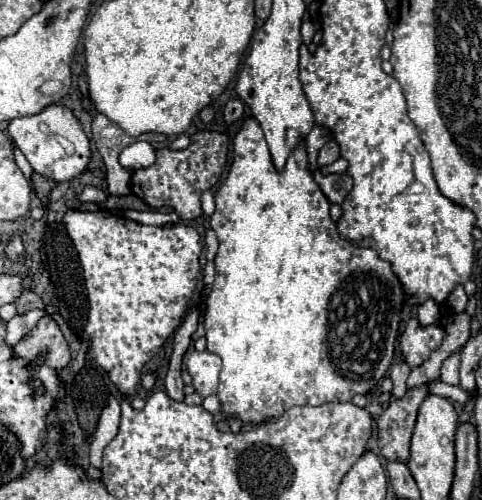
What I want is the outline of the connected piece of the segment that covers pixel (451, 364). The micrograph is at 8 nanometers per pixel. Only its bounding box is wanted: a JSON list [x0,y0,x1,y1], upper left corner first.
[441,348,461,384]

